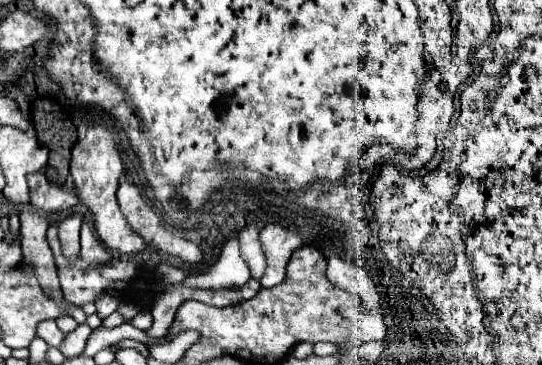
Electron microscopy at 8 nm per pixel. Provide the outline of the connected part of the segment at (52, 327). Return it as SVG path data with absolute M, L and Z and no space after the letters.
M49 319L41 321L38 326L39 329L46 329L46 333L39 333L43 339L46 339L46 343L50 347L59 348L59 345L63 343L63 339L65 339L65 335L63 335L63 333L61 333L61 329L57 327L55 320Z

